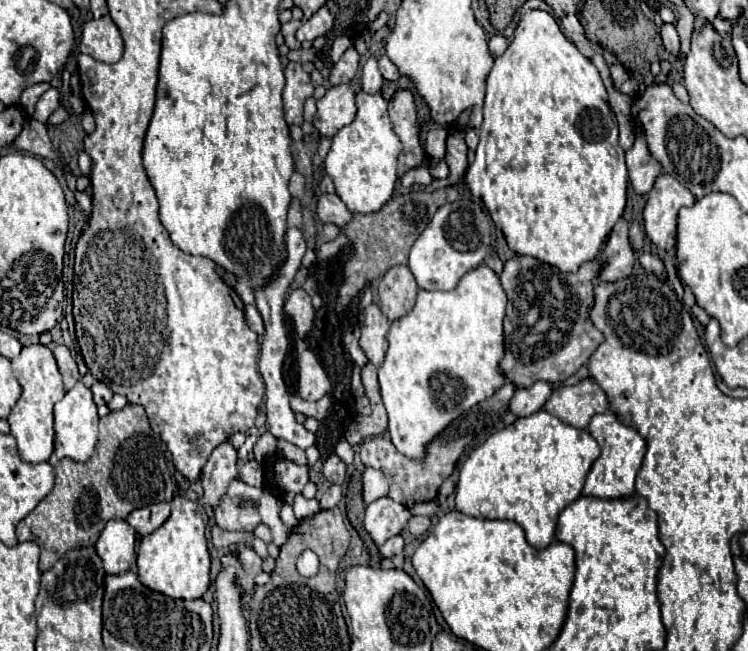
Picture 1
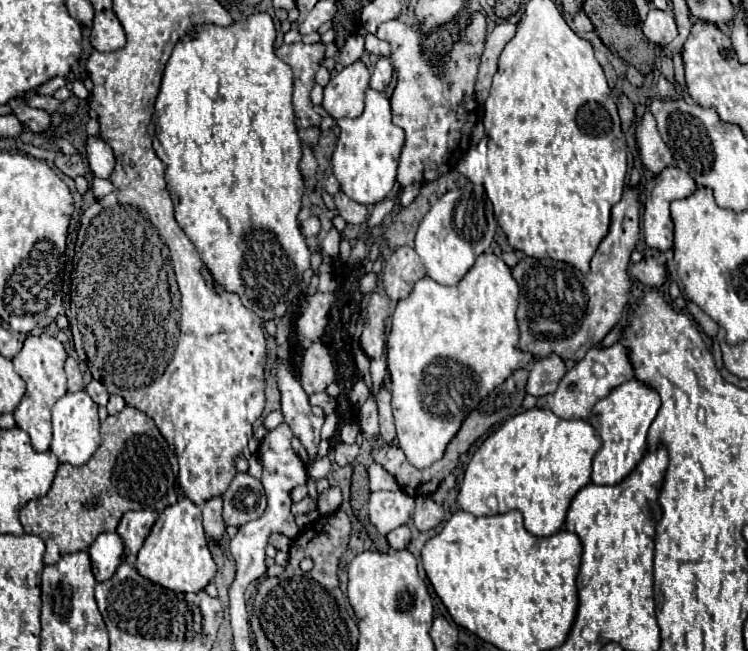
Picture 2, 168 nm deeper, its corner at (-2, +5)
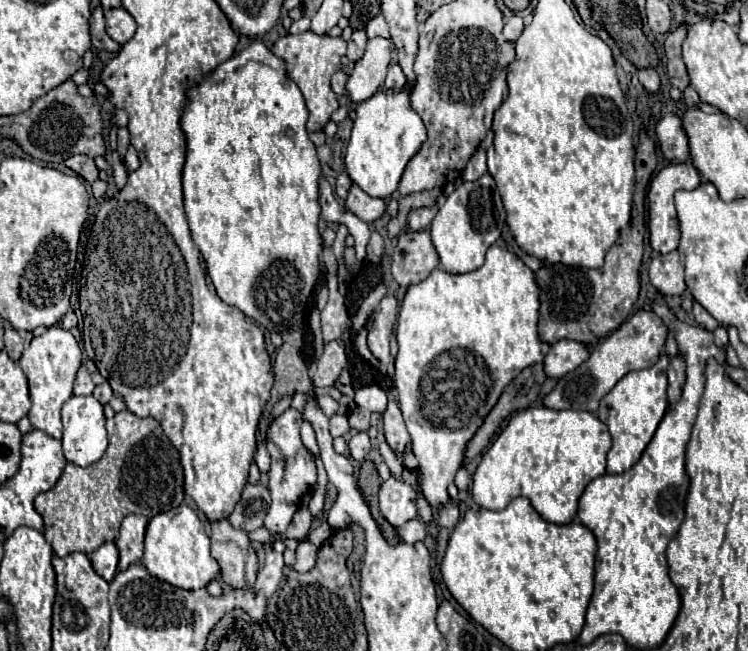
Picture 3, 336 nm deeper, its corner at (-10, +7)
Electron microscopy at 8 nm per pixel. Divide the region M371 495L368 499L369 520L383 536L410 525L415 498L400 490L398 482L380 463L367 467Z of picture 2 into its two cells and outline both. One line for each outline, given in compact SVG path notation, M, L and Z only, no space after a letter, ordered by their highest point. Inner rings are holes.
M372 463L367 467L368 477L369 477L369 486L371 492L387 490L387 491L398 491L400 486L398 482L380 463Z
M401 490L371 492L368 499L369 520L383 536L405 525L410 525L415 498Z

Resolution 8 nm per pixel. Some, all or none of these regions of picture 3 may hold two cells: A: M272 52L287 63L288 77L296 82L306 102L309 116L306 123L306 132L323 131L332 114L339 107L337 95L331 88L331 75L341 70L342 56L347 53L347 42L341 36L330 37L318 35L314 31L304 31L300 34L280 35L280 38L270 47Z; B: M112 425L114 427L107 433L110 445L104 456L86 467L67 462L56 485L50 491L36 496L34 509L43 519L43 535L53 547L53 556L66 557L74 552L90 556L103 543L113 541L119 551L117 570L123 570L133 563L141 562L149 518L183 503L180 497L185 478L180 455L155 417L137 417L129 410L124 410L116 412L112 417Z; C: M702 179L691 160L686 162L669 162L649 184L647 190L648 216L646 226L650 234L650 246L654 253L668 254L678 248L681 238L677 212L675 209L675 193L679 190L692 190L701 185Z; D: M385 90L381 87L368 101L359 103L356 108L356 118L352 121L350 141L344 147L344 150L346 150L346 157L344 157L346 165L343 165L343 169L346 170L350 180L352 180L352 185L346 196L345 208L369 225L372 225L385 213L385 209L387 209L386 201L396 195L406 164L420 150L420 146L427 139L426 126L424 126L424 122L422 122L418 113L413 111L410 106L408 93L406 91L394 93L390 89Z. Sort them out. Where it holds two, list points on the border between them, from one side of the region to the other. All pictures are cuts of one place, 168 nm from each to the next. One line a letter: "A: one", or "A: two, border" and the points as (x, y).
A: one
B: two, border (148, 518), (139, 513), (128, 514), (120, 523), (115, 542)
C: one
D: two, border (352, 184), (357, 184), (366, 193), (385, 201)

